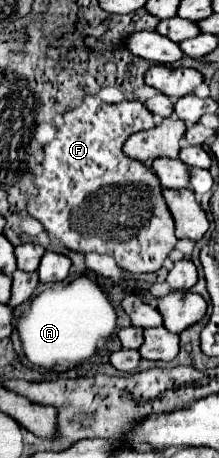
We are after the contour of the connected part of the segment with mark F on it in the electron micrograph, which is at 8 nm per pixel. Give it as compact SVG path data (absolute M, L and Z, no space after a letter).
M98 95L84 97L80 107L64 113L64 123L58 127L56 139L44 145L44 159L40 163L42 173L34 179L38 195L34 199L28 199L28 213L44 225L50 237L58 239L70 251L96 251L114 255L116 263L130 273L158 271L178 241L174 235L174 221L170 219L166 201L162 201L162 187L158 185L158 177L154 177L154 173L144 163L130 161L122 153L122 145L132 133L152 127L154 115L150 115L148 109L138 101L108 105Z

